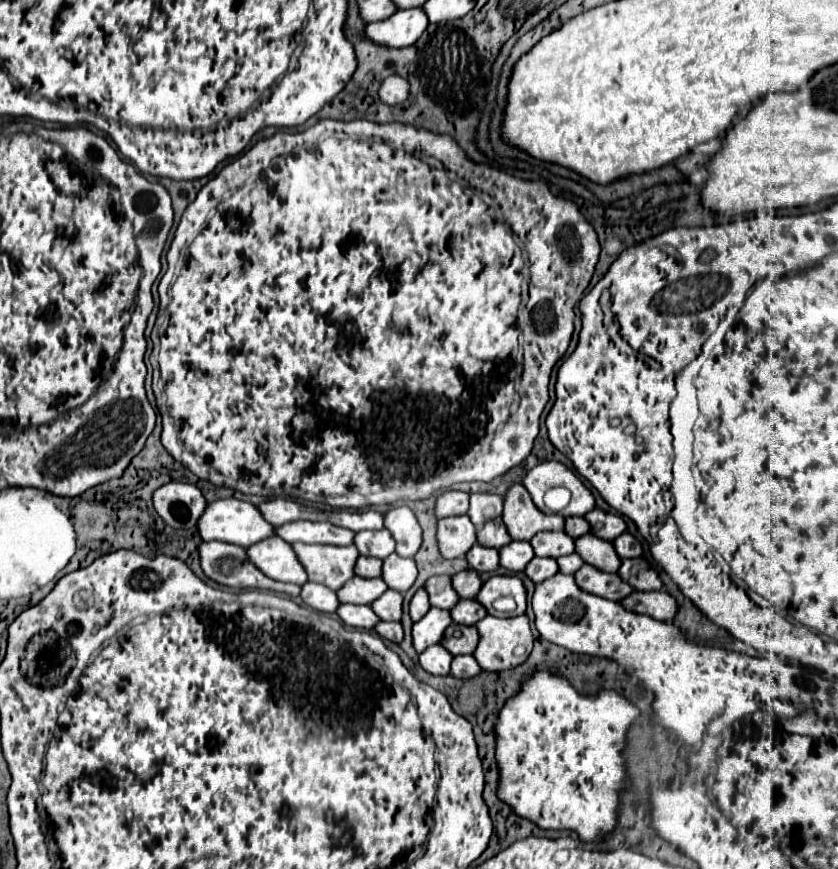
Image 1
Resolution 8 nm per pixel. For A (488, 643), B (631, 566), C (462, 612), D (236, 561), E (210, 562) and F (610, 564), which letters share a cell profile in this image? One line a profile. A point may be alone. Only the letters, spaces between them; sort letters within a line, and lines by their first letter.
A
B
C
D E
F

